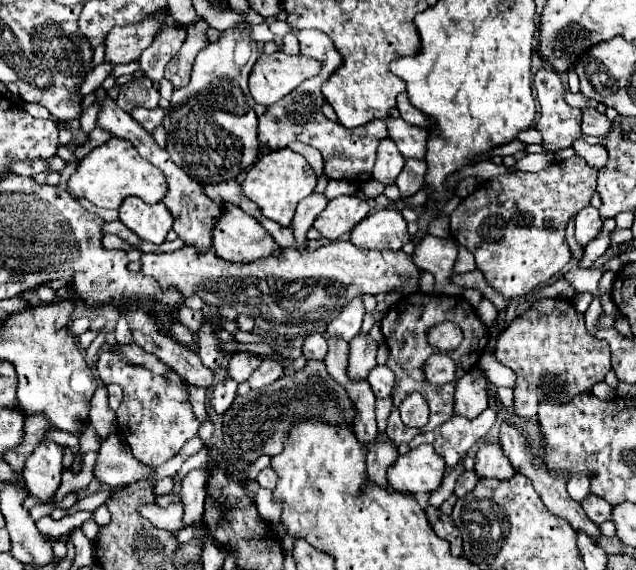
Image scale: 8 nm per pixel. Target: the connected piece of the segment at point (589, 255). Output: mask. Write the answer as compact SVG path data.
M604 231L600 233L586 249L584 249L584 259L580 263L580 267L588 267L594 263L594 259L598 259L608 247L610 247L610 231Z

